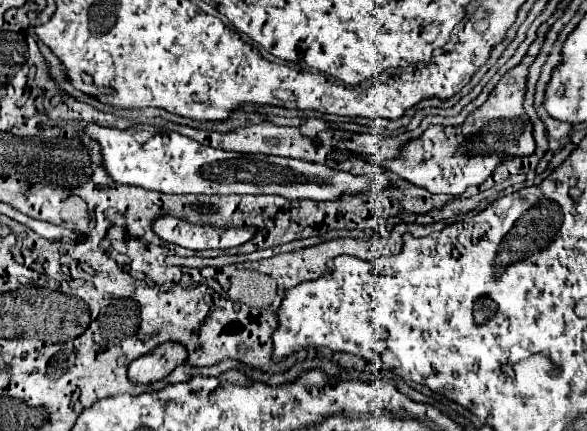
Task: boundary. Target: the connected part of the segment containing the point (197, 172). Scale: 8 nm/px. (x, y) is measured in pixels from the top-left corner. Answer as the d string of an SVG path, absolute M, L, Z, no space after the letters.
M88 123L86 127L82 127L78 131L80 135L90 137L92 141L96 141L100 145L102 151L102 163L108 171L108 175L120 183L120 185L136 185L136 187L144 187L144 189L152 189L152 191L162 191L162 193L194 193L194 195L262 195L262 193L272 193L272 195L280 195L284 199L296 201L296 199L314 199L314 201L332 201L338 199L342 193L360 193L366 191L372 181L366 177L356 177L344 171L334 171L330 167L324 165L316 165L316 163L306 163L306 161L298 161L298 159L288 159L288 157L274 157L274 155L242 155L242 153L232 153L232 151L224 151L224 149L214 149L210 145L202 145L186 135L180 135L176 131L156 131L152 133L150 139L146 139L144 143L134 139L132 129L116 129L116 127L102 127L98 123Z

